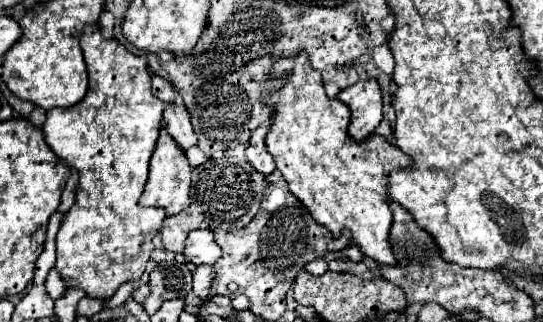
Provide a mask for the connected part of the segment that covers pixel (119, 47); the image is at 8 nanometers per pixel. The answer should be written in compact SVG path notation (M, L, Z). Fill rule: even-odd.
M87 25L81 35L81 49L89 71L87 95L73 107L57 107L47 111L47 121L41 127L47 145L55 151L55 155L67 161L79 173L75 205L61 221L61 229L57 233L55 269L61 273L69 289L77 287L87 291L89 297L109 299L123 283L141 279L149 255L155 249L151 235L161 233L163 229L165 211L159 207L139 205L139 197L147 183L149 159L155 151L159 129L163 127L165 103L155 99L155 95L151 93L151 73L147 69L147 57L133 55L117 39L105 39L99 25Z

